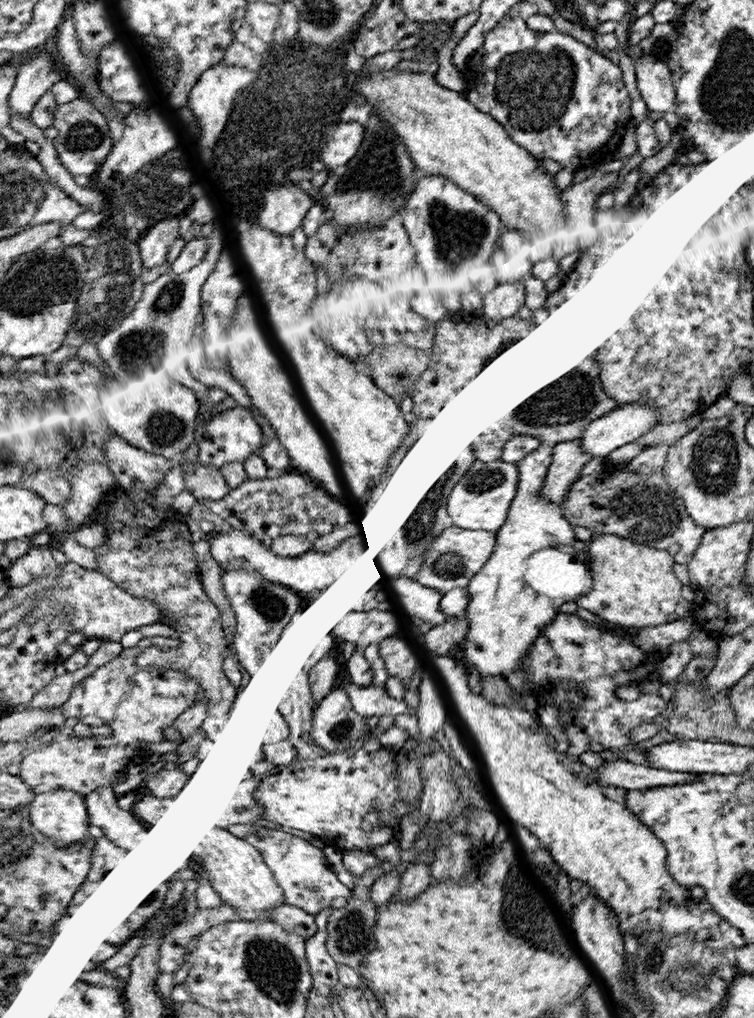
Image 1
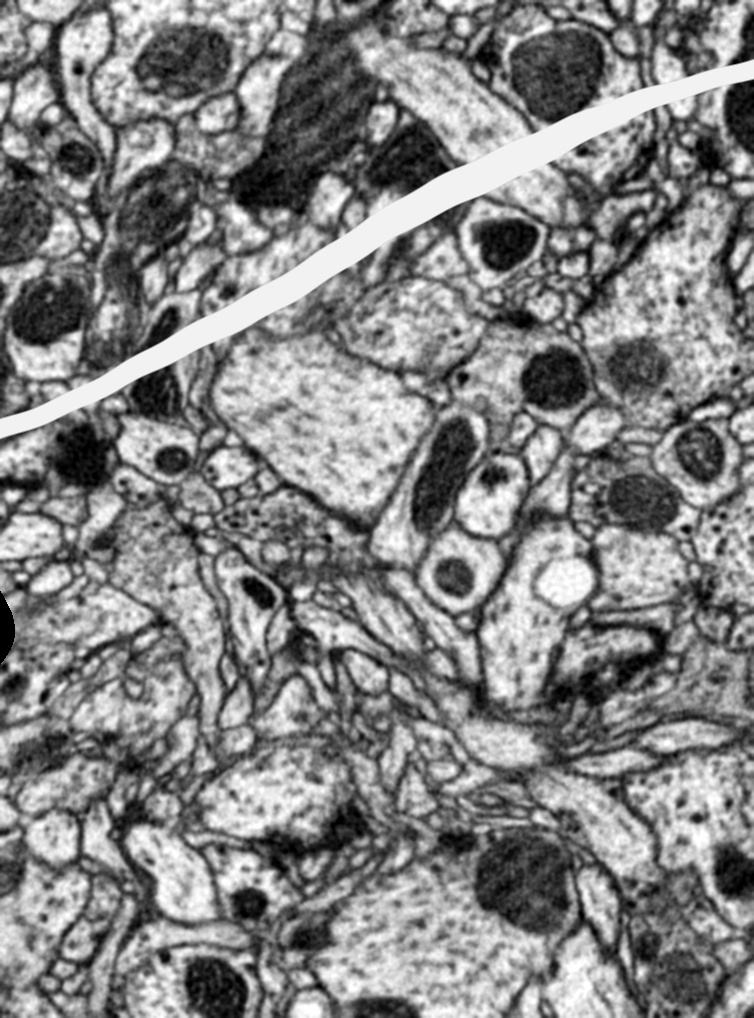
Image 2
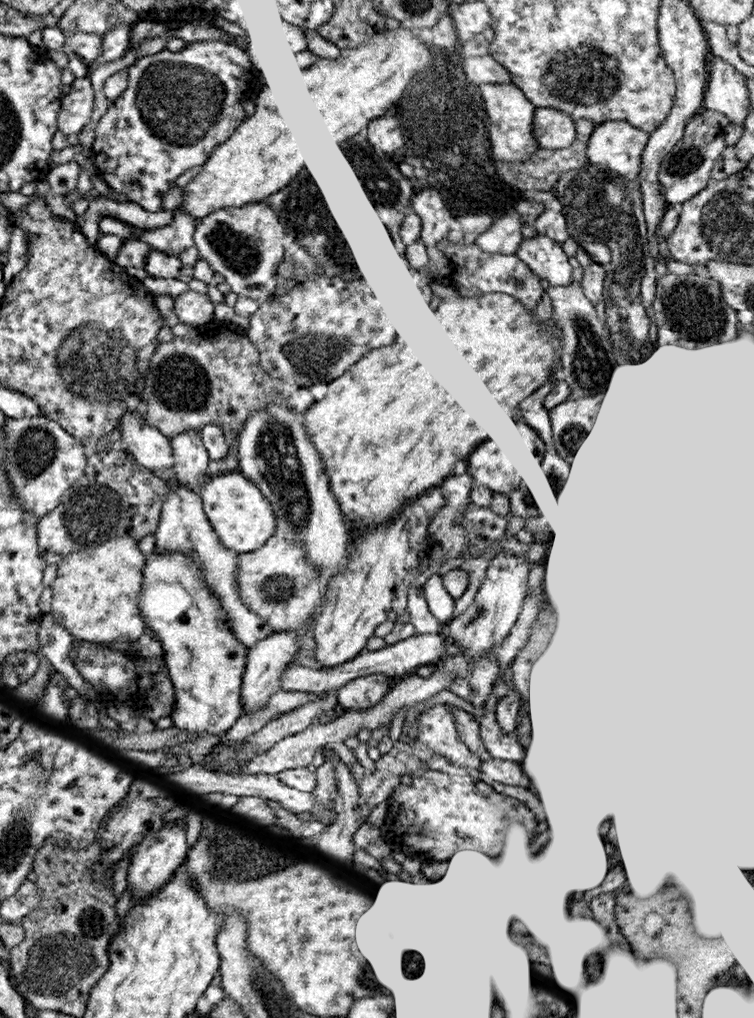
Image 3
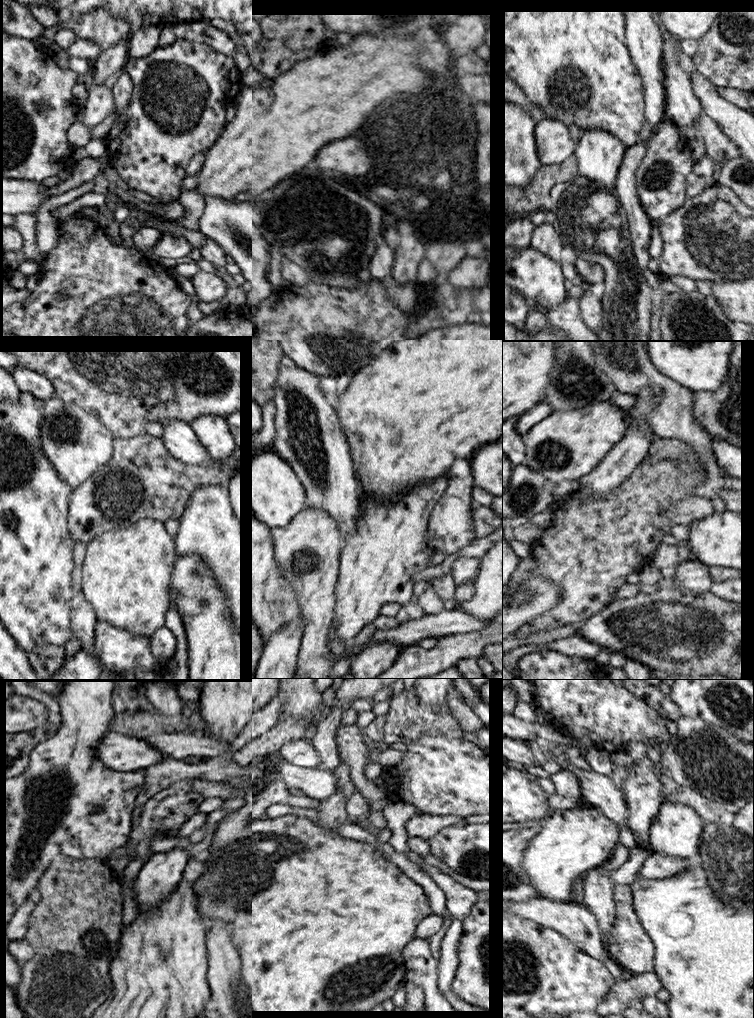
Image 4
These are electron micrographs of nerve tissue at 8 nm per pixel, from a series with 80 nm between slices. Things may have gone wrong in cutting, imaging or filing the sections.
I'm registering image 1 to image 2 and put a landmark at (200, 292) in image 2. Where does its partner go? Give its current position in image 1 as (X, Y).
(209, 268)

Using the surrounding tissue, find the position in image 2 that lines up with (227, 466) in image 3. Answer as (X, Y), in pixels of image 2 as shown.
(507, 449)

